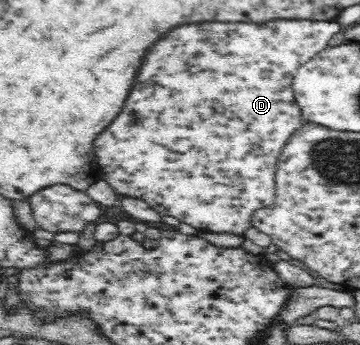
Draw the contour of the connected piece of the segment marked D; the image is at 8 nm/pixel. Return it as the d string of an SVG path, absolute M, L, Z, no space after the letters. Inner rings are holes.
M282 19L268 20L268 24L200 22L180 24L180 28L172 28L172 32L166 32L160 40L156 40L156 44L152 44L152 48L148 48L148 56L144 56L144 64L136 74L136 84L132 84L132 92L124 104L124 112L110 124L106 132L96 138L94 148L98 154L97 162L104 171L104 179L120 194L128 194L150 204L161 216L175 216L180 222L204 231L243 234L244 230L253 226L251 220L254 212L273 204L276 198L276 166L282 148L290 140L290 136L306 122L292 90L292 76L298 72L300 64L306 64L308 60L312 60L312 56L329 48L329 40L342 31L342 26L336 20Z

